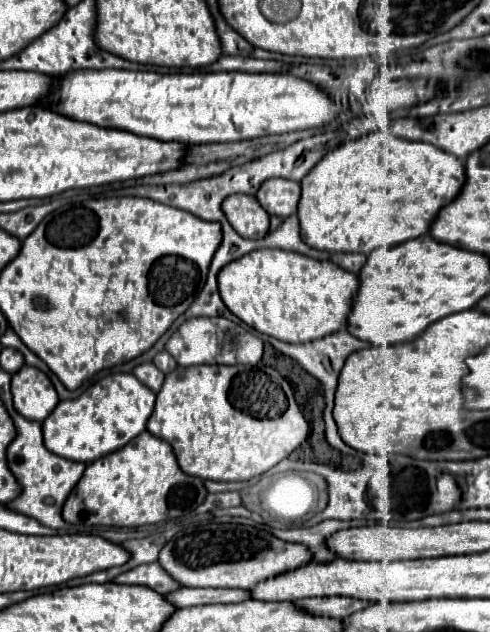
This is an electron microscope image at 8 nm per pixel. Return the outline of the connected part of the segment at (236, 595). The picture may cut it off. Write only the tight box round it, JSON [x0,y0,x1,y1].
[164,587,250,609]

